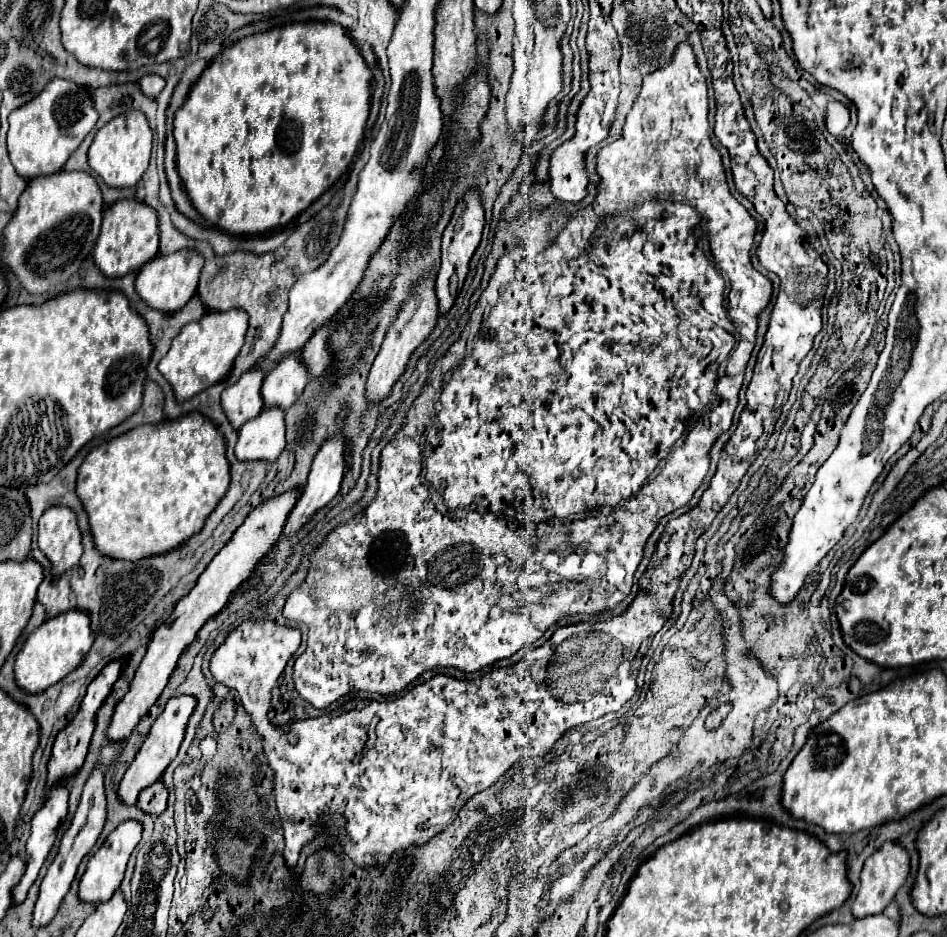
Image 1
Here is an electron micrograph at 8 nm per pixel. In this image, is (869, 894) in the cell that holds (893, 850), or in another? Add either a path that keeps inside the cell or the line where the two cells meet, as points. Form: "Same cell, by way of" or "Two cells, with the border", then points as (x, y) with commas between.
Same cell, by way of (880, 859), (872, 894)

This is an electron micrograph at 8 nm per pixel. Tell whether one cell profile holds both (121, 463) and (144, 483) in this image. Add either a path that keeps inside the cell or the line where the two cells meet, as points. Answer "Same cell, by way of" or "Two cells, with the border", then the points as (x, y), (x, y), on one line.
Same cell, by way of (131, 476)

